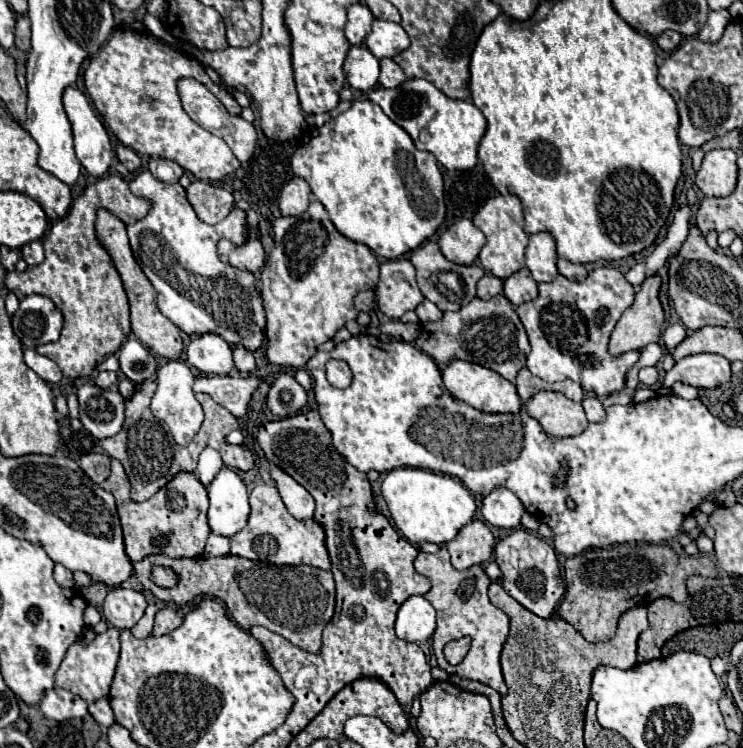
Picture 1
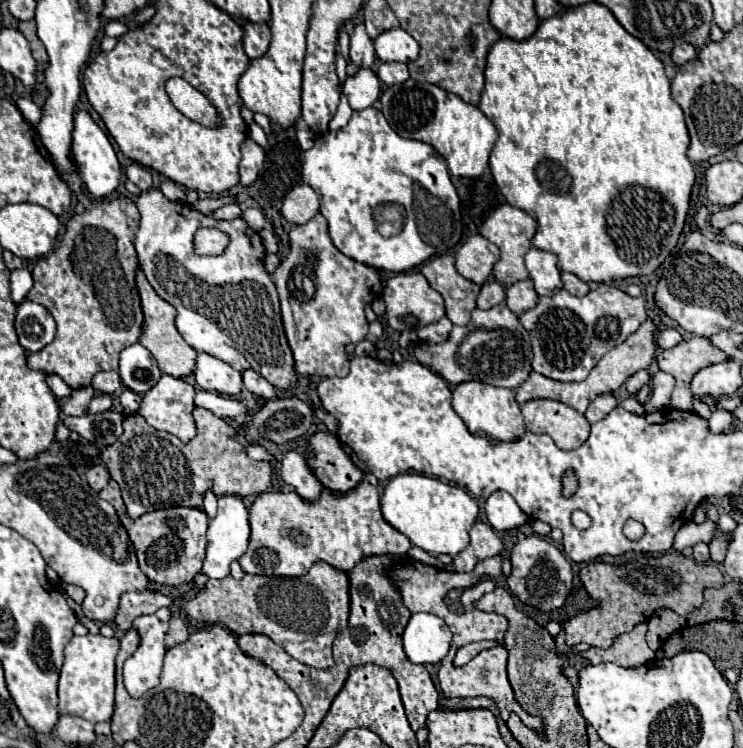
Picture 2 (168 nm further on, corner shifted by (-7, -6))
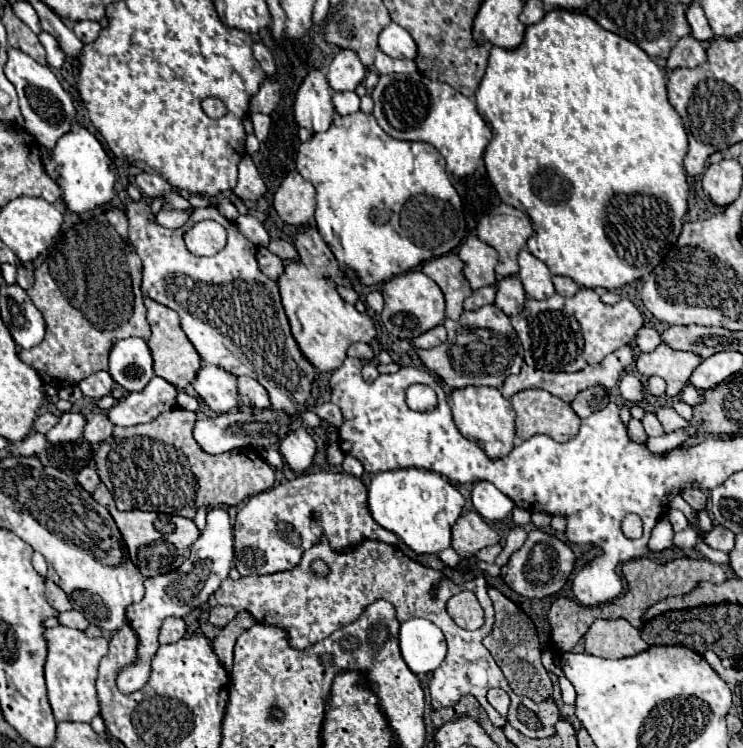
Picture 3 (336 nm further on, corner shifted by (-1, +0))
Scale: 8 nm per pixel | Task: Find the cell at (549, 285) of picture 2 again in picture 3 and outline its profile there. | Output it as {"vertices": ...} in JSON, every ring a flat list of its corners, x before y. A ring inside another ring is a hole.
{"vertices":[[526,248,518,256,518,264,520,264,518,278,520,278,528,298,546,300,556,292,548,266,542,260,534,258]]}

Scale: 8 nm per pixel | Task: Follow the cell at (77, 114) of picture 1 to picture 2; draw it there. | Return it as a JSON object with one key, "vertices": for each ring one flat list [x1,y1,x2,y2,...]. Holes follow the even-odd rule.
{"vertices":[[78,110,74,116,74,132,72,132,72,158,78,166,78,174,84,182,84,186,92,192,96,198,104,198,110,192,114,192,120,184,122,168,116,158,116,152,108,140,108,136,102,132,102,128,92,120,92,116,86,110]]}

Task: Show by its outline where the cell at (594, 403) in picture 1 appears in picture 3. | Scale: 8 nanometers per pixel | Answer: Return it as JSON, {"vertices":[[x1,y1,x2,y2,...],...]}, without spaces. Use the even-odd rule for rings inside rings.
{"vertices":[[590,386,586,390,582,390,574,400,572,400,572,410,580,416,586,418,596,410,606,408,608,404,608,392,602,386]]}

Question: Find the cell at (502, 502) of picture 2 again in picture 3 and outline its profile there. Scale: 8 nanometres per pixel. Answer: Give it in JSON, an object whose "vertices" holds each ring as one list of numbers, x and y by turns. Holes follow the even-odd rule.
{"vertices":[[474,482,470,500,474,510,486,520,502,520,514,508,514,502,490,482]]}

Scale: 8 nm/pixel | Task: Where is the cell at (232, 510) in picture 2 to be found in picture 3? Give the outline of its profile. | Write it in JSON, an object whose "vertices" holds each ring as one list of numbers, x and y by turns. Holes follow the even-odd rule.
{"vertices":[[210,508,208,510,208,522,200,538,192,544,190,556,182,562,180,568,160,574,154,578,146,578,146,594,140,602,132,604,126,612,128,624,134,628,138,634,138,662,132,664,130,668,124,668,118,672,118,688,122,692,136,692,140,690,148,676,150,676,150,660,158,650,158,632,162,622,172,616,172,618,184,618,198,606,204,606,208,598,220,588,222,580,228,576,232,560,234,560,234,536,232,536,232,526,226,508]]}

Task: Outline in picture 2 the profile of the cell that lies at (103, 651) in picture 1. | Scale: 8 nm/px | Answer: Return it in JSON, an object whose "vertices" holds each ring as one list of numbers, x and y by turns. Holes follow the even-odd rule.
{"vertices":[[102,634,74,636,64,648,64,666,58,680,60,714,76,714,90,722,110,720,114,712,114,674,116,674,116,654,120,650,118,638,104,638]]}

